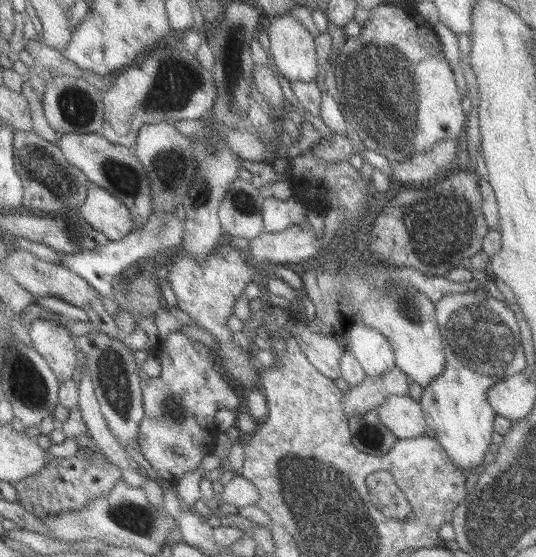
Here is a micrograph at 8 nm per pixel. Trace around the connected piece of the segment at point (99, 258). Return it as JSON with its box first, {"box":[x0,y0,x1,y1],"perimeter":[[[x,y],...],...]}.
{"box":[58,214,182,299],"perimeter":[[[156,214],[149,217],[149,220],[138,231],[131,231],[122,239],[107,241],[99,248],[90,251],[79,251],[78,253],[59,253],[58,265],[69,269],[84,279],[95,292],[102,297],[111,299],[113,279],[121,279],[127,272],[137,266],[137,263],[151,258],[157,251],[170,251],[173,254],[179,250],[182,237],[182,221],[178,221],[175,214]]]}

